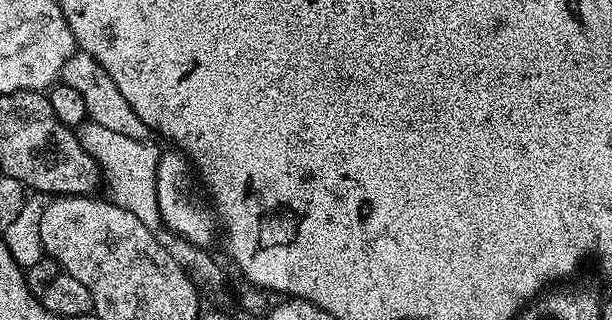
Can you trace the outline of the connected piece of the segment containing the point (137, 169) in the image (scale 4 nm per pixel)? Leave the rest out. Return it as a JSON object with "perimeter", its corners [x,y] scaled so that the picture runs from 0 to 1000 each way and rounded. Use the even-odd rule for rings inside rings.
{"perimeter":[[[147,375],[129,388],[123,416],[141,475],[150,481],[163,519],[175,581],[178,569],[176,628],[194,638],[194,650],[208,650],[208,663],[221,663],[221,675],[227,675],[227,688],[234,688],[234,700],[240,700],[243,719],[261,722],[263,666],[255,600],[260,469],[242,441],[217,438]]]}

